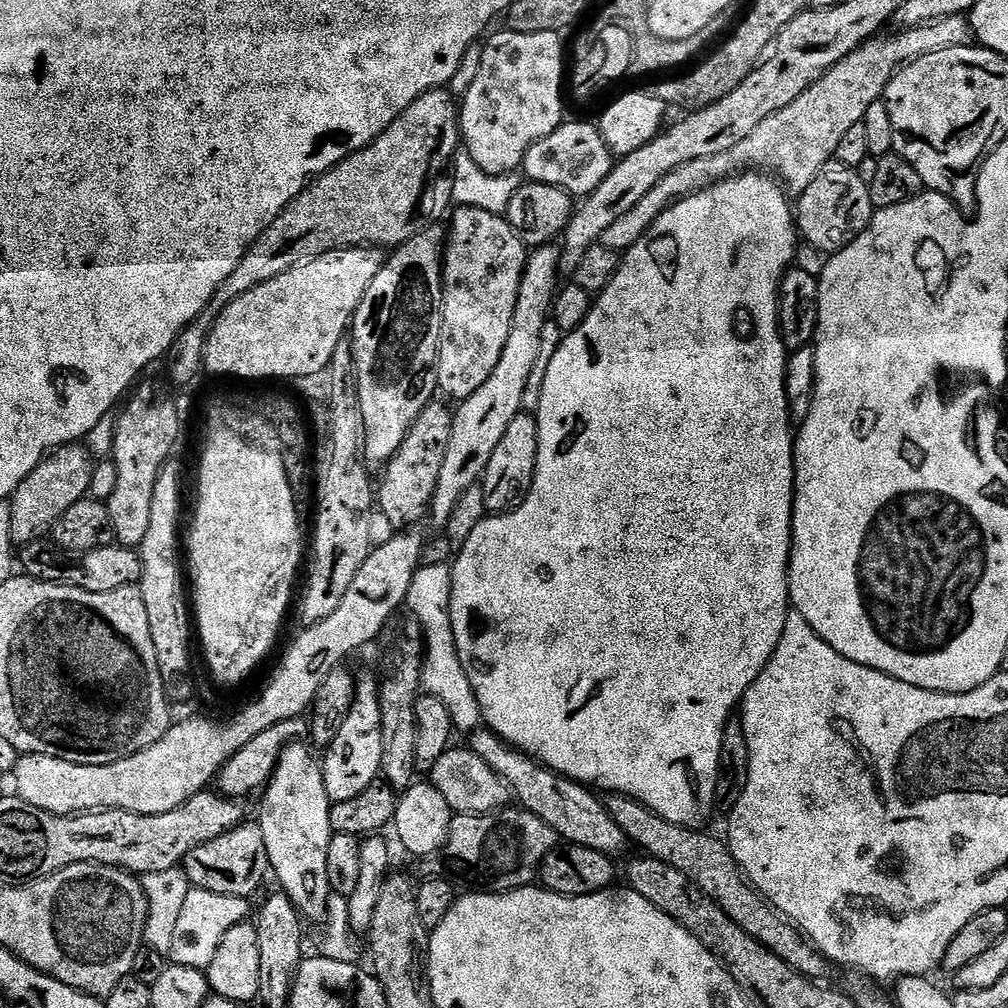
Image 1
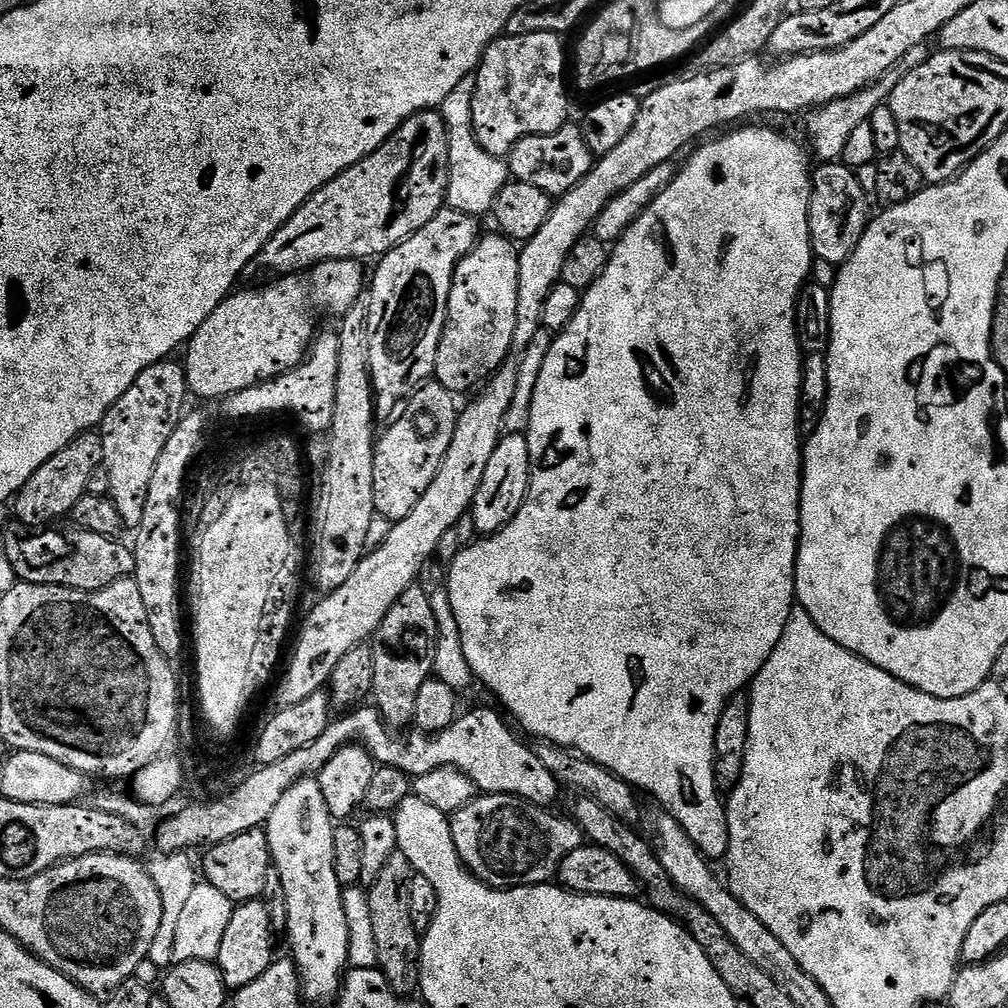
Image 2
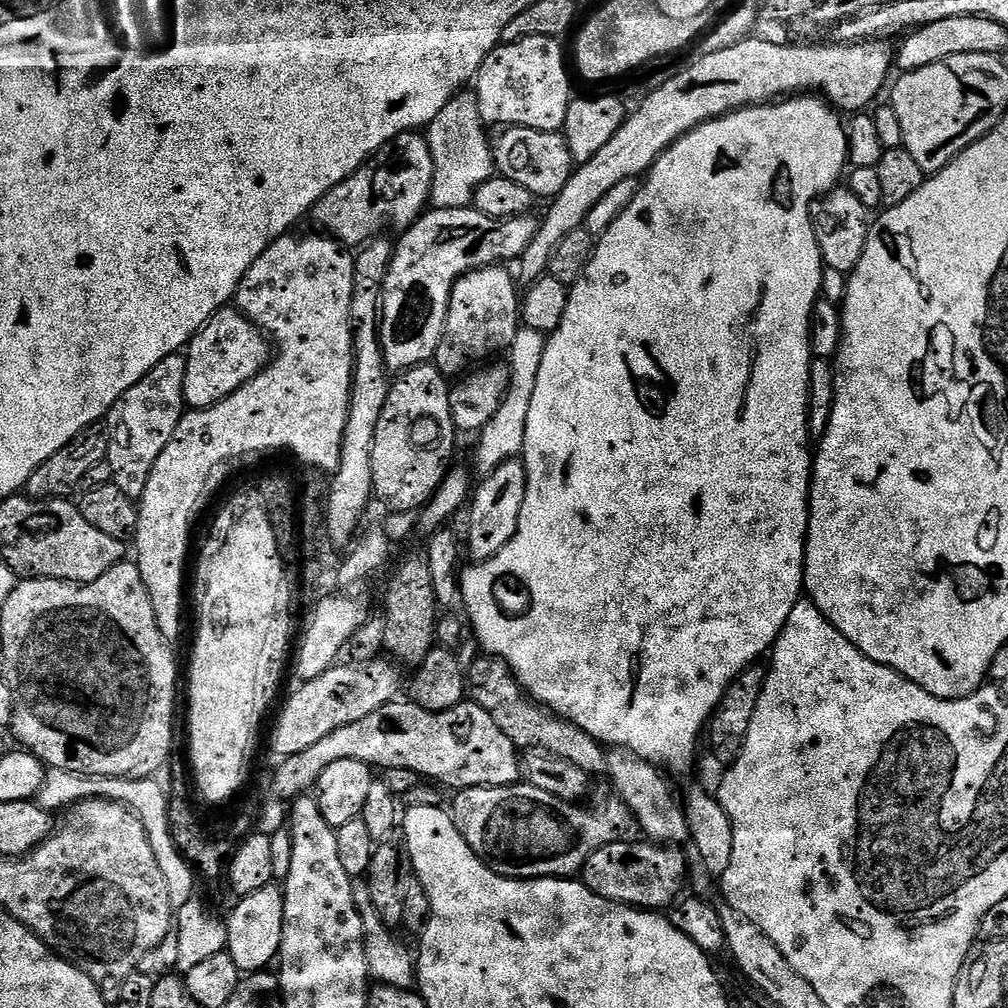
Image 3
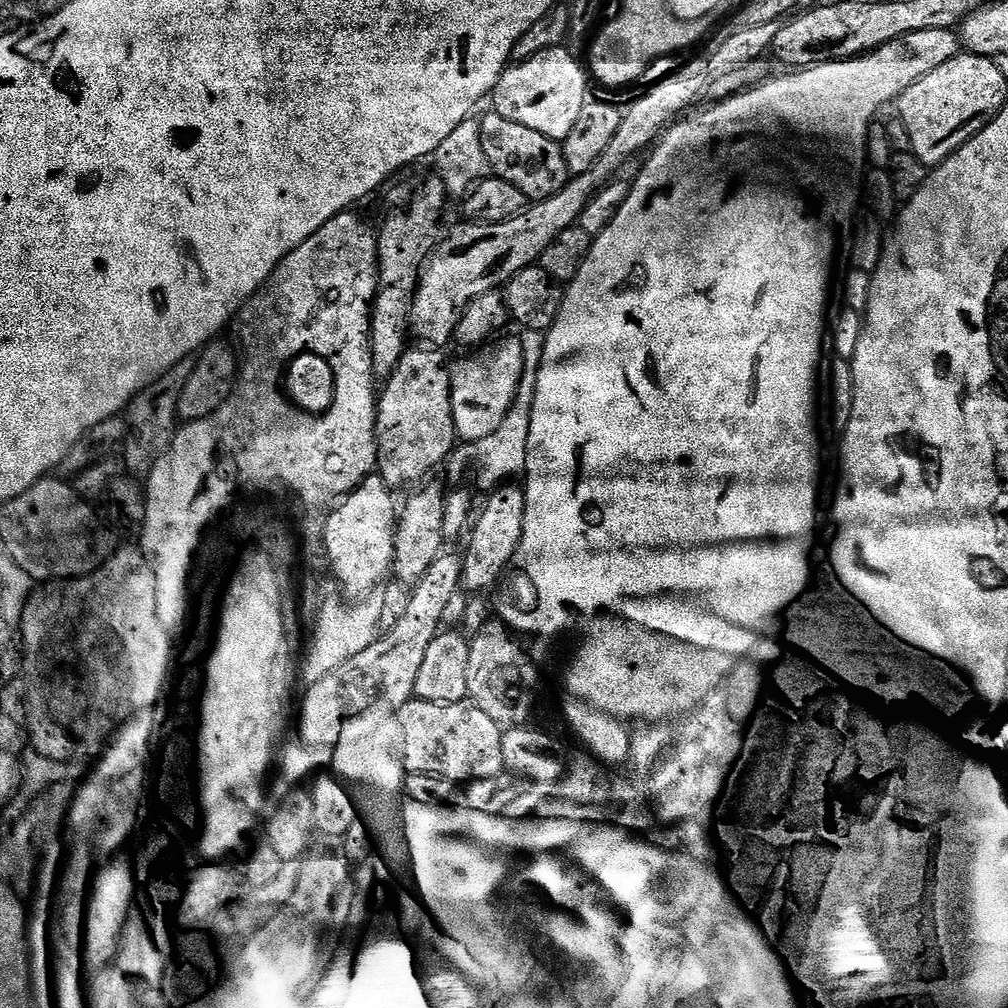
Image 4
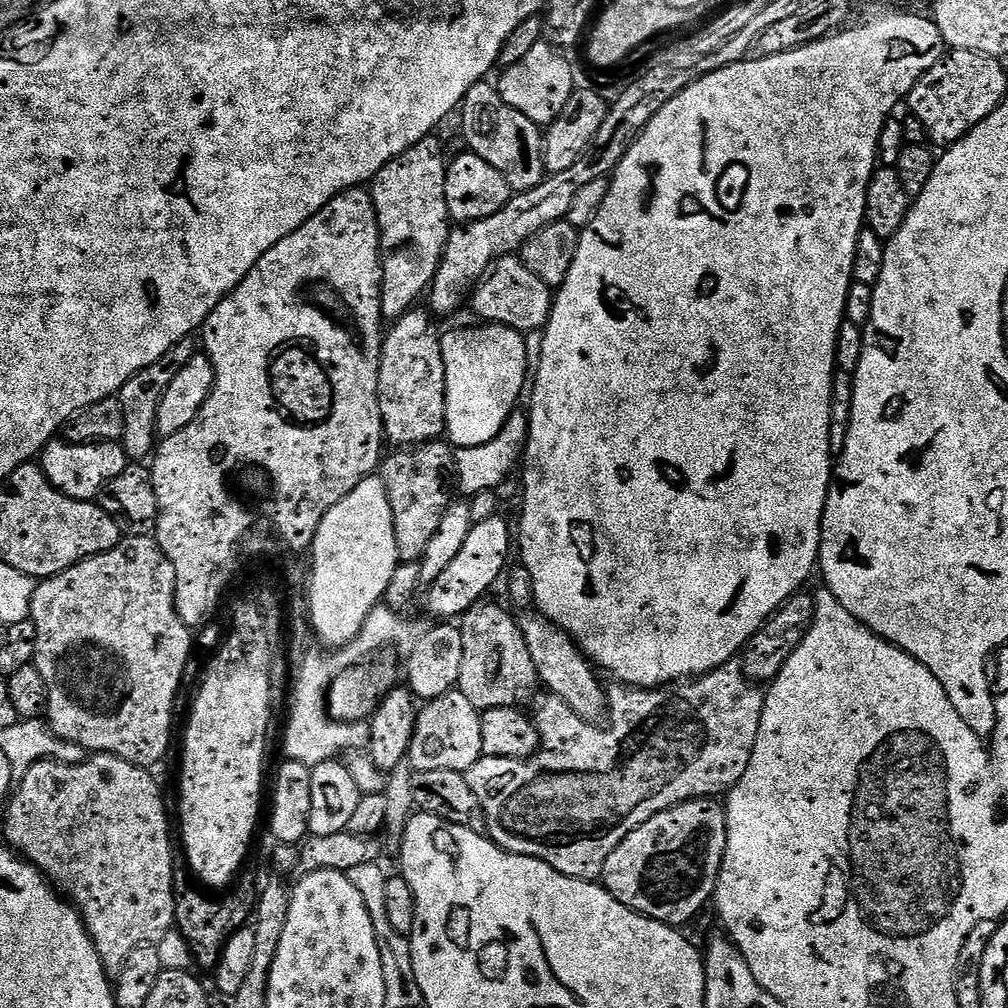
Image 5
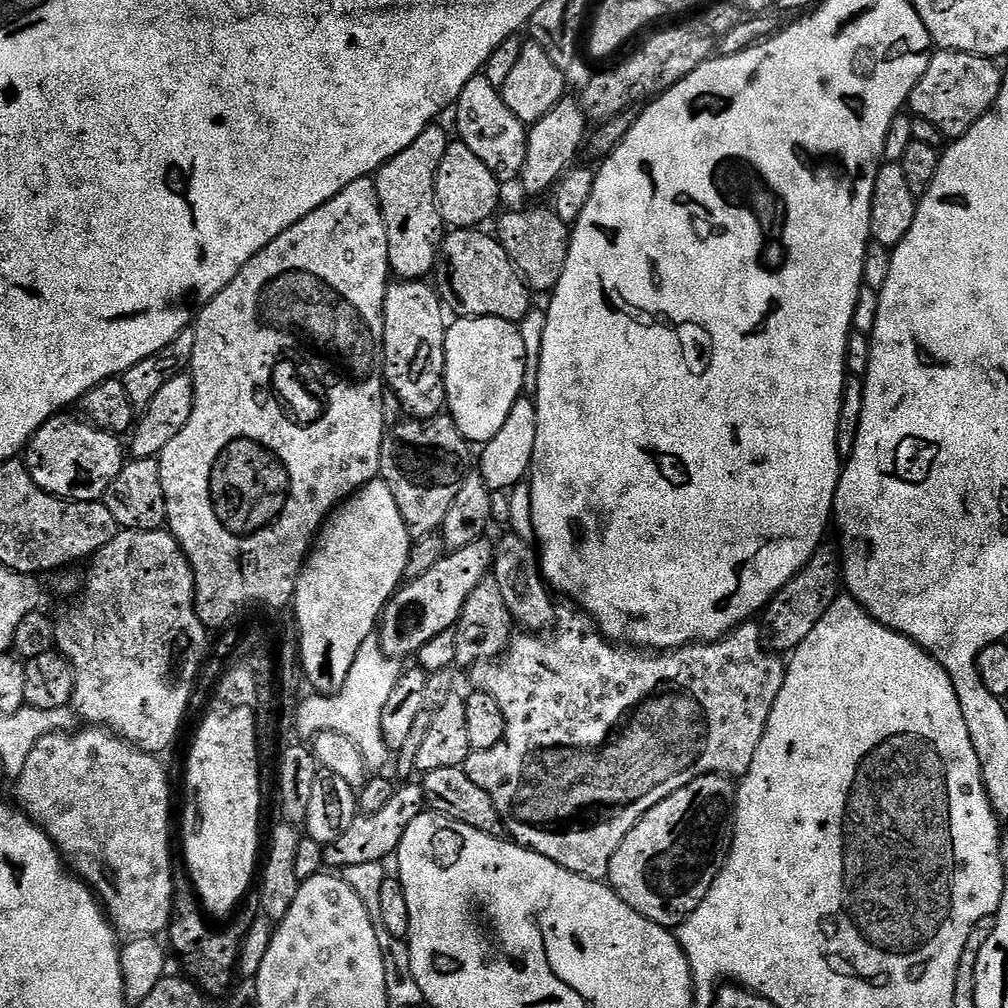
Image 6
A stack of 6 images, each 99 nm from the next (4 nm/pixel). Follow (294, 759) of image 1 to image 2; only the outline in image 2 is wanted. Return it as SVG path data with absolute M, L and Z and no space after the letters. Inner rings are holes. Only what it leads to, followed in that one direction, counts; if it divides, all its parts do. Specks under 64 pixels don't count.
M305 778L294 782L286 794L282 794L274 814L270 814L266 825L269 850L273 867L282 878L287 896L286 935L291 942L291 955L300 971L301 989L309 1000L333 999L340 991L342 977L349 965L350 934L347 914L344 910L344 886L338 882L334 870L334 818L322 798L322 786L319 779Z

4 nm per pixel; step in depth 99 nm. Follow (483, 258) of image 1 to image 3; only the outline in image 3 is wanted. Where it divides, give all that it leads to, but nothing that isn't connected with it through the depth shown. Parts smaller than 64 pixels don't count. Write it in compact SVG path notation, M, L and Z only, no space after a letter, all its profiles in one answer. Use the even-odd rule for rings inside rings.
M503 263L491 264L473 272L467 272L466 275L457 278L448 303L448 317L444 327L444 337L434 357L434 364L441 371L441 374L447 378L463 377L469 370L499 357L496 355L503 348L504 351L511 349L514 334L522 326L522 296L519 291L516 293L517 277L513 273L512 277L504 268L507 267Z

